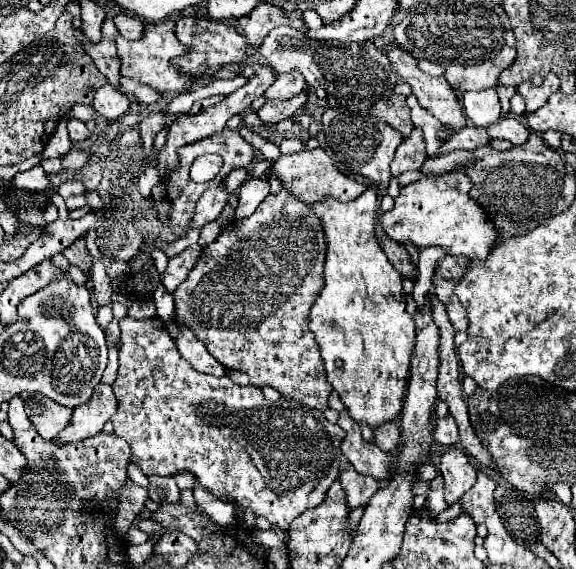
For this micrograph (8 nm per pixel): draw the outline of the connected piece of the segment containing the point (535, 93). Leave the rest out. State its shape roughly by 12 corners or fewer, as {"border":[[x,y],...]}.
{"border":[[548,74],[540,86],[524,82],[518,94],[526,100],[526,112],[536,112],[558,92],[560,80]]}

